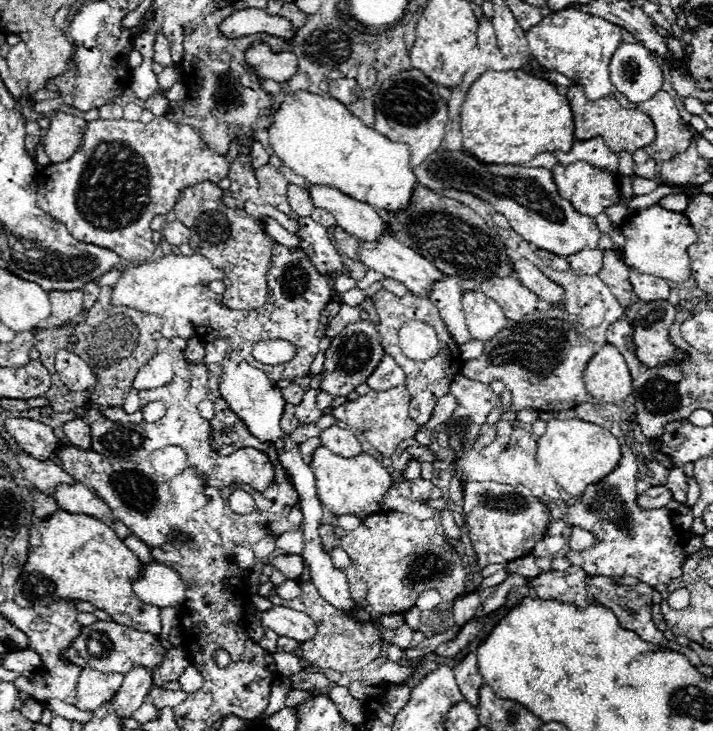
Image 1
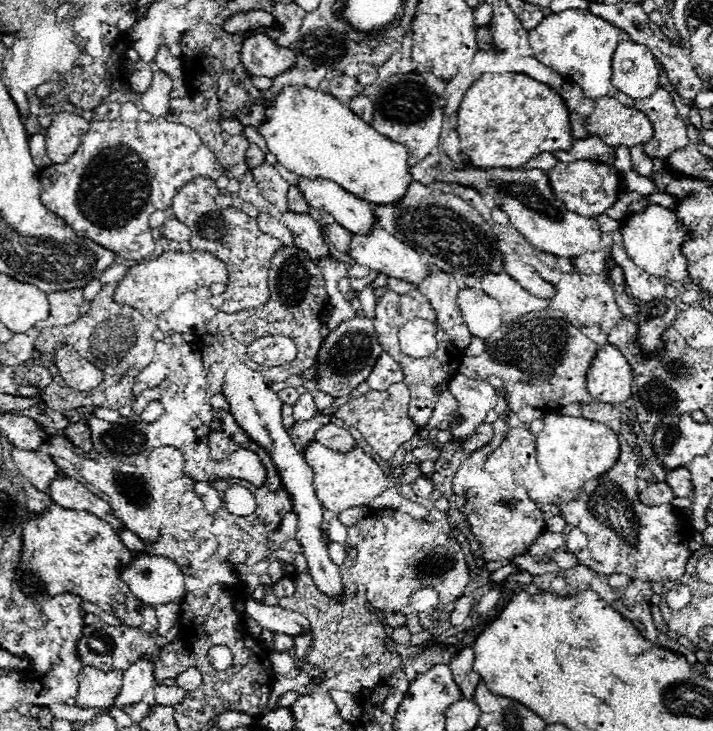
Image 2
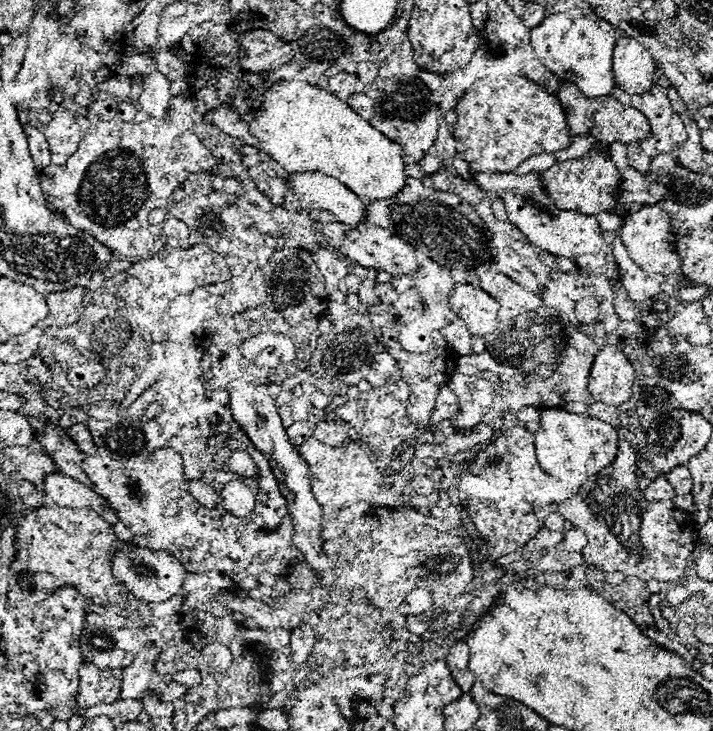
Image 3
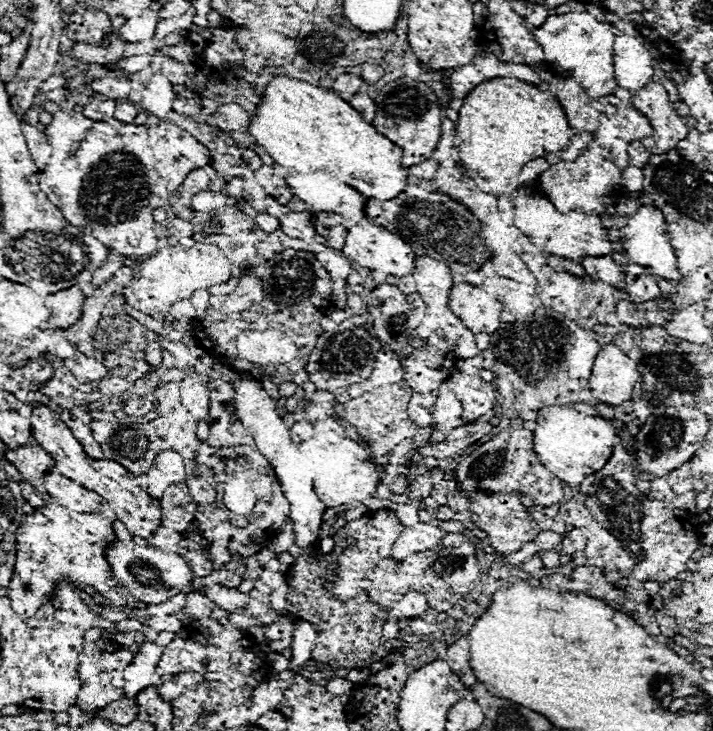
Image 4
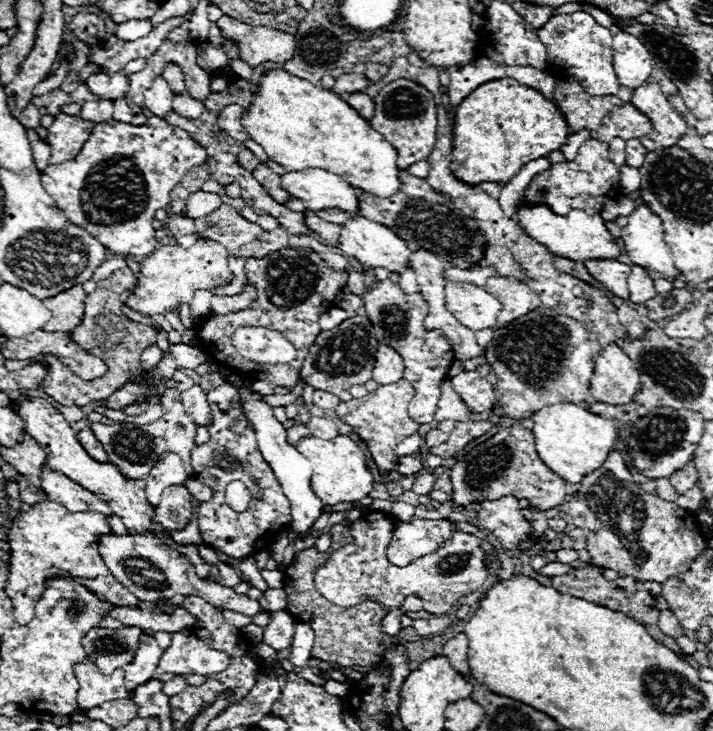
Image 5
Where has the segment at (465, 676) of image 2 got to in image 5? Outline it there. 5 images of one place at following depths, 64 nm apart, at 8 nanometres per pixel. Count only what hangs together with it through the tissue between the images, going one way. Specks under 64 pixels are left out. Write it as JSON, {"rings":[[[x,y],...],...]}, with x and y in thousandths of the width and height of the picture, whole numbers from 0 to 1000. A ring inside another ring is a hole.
{"rings":[[[642,867],[634,876],[628,876],[623,881],[623,897],[631,903],[631,908],[640,919],[648,919],[648,925],[662,930],[659,927],[659,911],[656,911],[656,876],[654,876],[654,867]]]}

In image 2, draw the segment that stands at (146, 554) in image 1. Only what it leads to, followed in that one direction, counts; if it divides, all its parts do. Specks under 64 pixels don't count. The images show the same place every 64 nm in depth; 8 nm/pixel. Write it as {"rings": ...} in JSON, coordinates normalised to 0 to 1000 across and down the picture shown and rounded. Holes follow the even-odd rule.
{"rings":[[[182,725],[168,728],[168,736],[171,736],[171,744],[177,744],[177,750],[182,750],[188,758],[205,755],[205,744],[194,733],[188,733]]]}

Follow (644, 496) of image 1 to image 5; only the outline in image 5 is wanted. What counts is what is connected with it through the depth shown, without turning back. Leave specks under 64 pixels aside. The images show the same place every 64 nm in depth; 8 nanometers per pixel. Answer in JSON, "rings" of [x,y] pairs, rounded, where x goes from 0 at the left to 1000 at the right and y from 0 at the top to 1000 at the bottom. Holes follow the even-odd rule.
{"rings":[[[920,657],[920,673],[937,687],[945,687],[951,681],[951,673],[945,673],[945,665],[937,657]]]}

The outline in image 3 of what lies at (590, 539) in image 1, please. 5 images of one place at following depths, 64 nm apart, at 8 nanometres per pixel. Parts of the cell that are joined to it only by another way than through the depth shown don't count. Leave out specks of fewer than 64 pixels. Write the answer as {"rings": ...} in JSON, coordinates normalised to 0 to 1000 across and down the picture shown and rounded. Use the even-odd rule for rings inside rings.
{"rings":[[[799,722],[791,731],[791,741],[788,741],[788,752],[791,755],[813,755],[819,747],[822,747],[822,733],[816,731],[816,725]]]}

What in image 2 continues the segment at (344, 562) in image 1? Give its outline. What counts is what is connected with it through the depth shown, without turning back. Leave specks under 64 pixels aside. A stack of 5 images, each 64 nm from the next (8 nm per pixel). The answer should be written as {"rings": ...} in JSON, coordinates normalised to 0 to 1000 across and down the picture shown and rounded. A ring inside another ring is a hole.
{"rings":[[[471,741],[460,744],[460,758],[468,766],[468,772],[474,772],[474,774],[480,774],[482,766],[485,766],[485,750],[482,750],[482,744],[471,744]]]}

